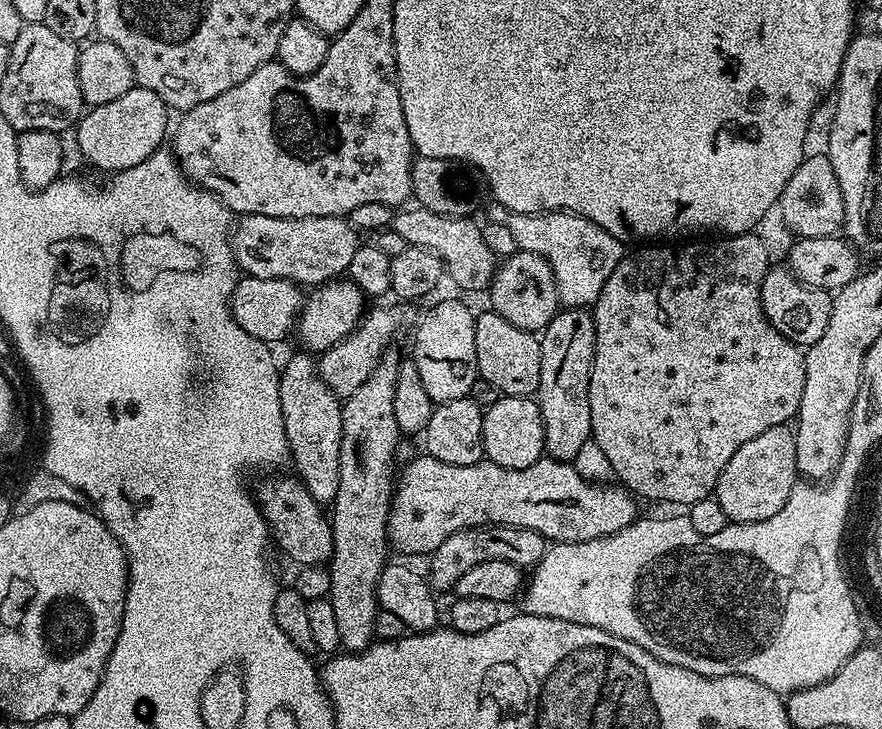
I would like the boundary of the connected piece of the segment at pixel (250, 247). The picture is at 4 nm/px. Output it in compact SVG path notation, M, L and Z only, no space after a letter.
M250 214L241 215L234 228L236 267L241 273L293 280L301 286L319 286L343 277L361 243L361 233L342 216L270 218Z

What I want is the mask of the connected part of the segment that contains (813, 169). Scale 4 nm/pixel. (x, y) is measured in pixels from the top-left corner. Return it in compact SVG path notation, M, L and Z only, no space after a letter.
M805 155L803 162L790 174L790 182L782 190L778 201L780 220L793 232L796 238L822 238L835 236L844 227L844 203L842 186L834 175L834 166L830 166L827 155Z

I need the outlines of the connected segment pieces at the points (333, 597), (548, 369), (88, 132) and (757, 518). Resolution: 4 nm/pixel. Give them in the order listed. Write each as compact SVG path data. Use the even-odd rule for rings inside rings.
M389 350L385 352L382 359L378 362L378 366L374 370L374 374L370 374L370 378L366 378L366 382L362 382L362 386L358 386L358 390L354 390L354 394L350 394L342 404L342 450L340 451L340 473L338 474L338 494L332 500L330 505L330 519L332 521L333 532L333 552L330 559L330 594L327 599L332 601L334 606L334 614L338 617L338 638L340 639L340 648L344 652L361 652L366 650L374 642L376 635L376 613L378 605L376 601L376 587L378 586L379 576L382 574L386 561L390 556L390 541L388 539L388 512L392 509L392 493L394 491L394 474L392 471L396 468L396 447L400 444L402 433L398 426L398 421L394 418L394 386L398 382L398 370L400 369L401 357L395 356L395 351Z
M564 308L544 328L540 341L540 385L534 397L540 406L544 427L544 450L551 459L575 461L578 450L592 439L590 422L590 374L594 366L596 331L588 308Z
M134 86L126 90L122 98L114 98L114 102L91 105L75 125L76 144L94 167L108 172L104 174L130 170L130 166L138 166L138 162L146 162L150 154L161 151L163 144L160 143L163 140L165 143L170 132L168 115L168 105L154 94L154 90Z
M788 424L770 426L770 430L758 434L758 438L750 438L750 442L726 462L726 470L722 470L714 493L718 506L726 510L726 518L734 524L753 524L774 518L774 514L786 506L798 483L797 462L795 431Z

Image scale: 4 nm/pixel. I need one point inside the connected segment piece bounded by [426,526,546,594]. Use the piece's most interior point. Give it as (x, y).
(525, 548)

